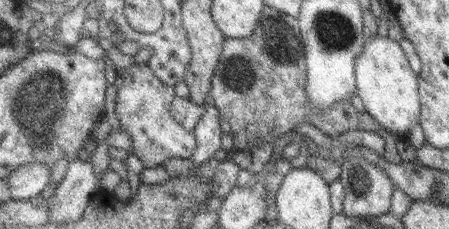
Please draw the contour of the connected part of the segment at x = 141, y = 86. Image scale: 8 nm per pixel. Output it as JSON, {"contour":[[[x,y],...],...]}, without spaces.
{"contour":[[[128,65],[117,68],[115,112],[121,128],[133,140],[133,154],[144,164],[145,169],[160,167],[172,159],[192,159],[198,146],[196,135],[182,126],[170,113],[170,106],[177,98],[174,88],[164,84],[142,65]]]}

